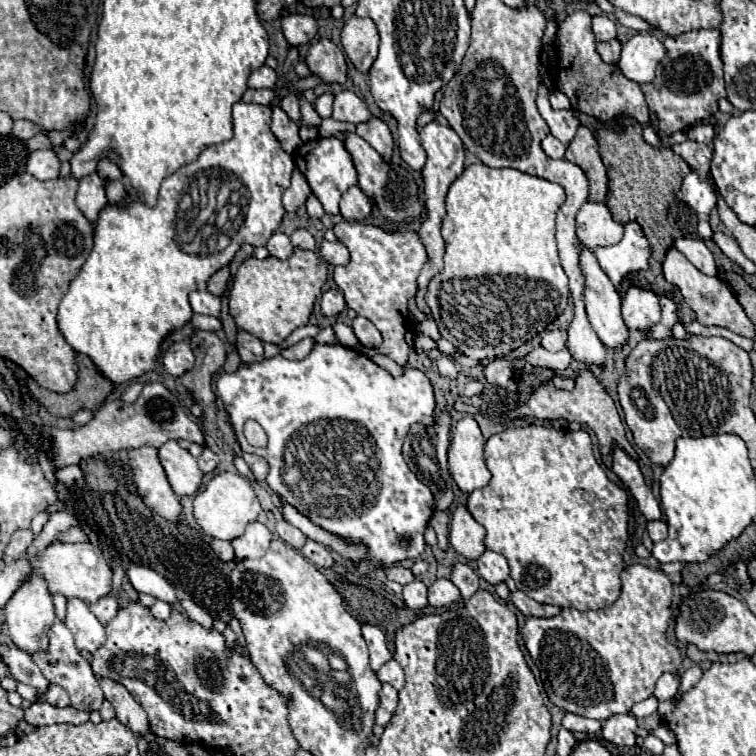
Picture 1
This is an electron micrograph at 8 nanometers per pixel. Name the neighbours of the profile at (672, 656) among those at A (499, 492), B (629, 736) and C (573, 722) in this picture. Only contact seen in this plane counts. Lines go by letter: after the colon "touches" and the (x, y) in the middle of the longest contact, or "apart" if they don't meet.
A: touches (603, 607)
B: touches (615, 714)
C: touches (582, 715)

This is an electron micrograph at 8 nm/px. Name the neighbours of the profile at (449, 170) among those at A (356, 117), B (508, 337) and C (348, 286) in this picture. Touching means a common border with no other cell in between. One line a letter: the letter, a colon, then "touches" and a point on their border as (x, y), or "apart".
A: apart
B: touches (444, 241)
C: touches (423, 265)

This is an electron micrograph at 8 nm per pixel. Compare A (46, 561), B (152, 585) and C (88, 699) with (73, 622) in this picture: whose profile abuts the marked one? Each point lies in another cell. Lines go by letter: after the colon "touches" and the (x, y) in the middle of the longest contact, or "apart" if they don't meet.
A: touches (79, 599)
B: apart
C: touches (72, 635)

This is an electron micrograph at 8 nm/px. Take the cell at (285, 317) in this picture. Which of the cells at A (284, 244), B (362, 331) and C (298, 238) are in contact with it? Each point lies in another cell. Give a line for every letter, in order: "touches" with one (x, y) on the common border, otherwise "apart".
A: touches (282, 259)
B: apart
C: touches (305, 249)

